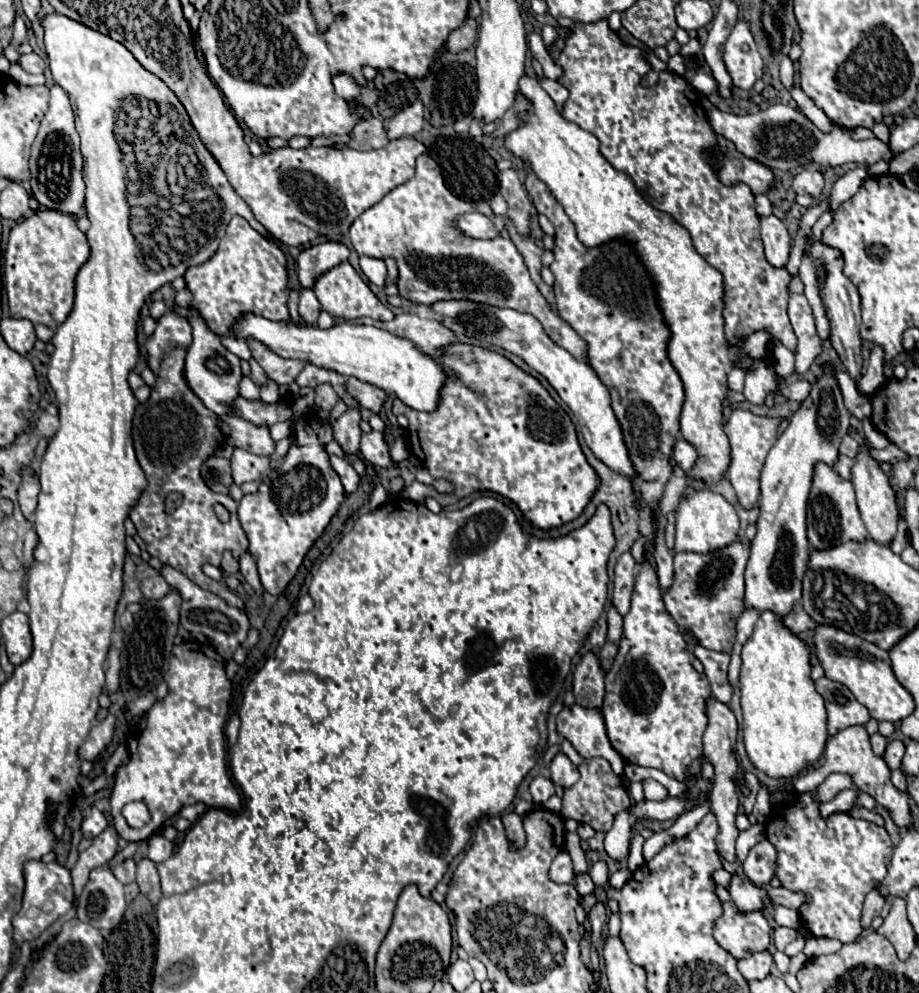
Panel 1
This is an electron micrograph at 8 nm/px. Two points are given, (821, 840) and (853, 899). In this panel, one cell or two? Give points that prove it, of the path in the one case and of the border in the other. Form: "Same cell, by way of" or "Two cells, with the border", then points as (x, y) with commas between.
Same cell, by way of (843, 866), (848, 871), (856, 898)

